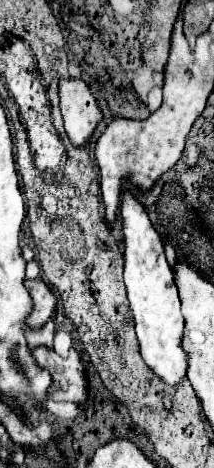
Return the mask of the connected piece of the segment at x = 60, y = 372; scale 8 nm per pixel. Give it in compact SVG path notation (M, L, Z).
M48 347L32 349L34 361L52 375L54 387L50 387L48 397L52 401L72 401L84 403L86 401L86 375L84 365L76 349L70 349L68 355L58 355Z

